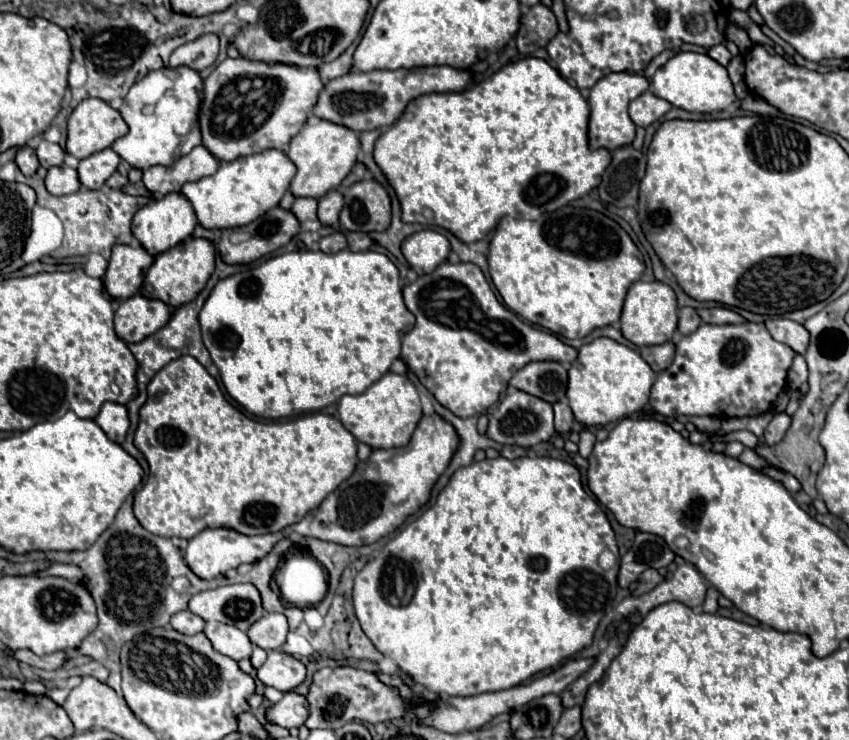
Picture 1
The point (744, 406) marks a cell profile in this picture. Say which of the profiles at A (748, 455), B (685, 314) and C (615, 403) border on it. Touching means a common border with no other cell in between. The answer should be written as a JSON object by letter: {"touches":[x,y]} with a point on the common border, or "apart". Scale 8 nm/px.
{"A":"apart","B":{"touches":[690,333]},"C":{"touches":[650,390]}}

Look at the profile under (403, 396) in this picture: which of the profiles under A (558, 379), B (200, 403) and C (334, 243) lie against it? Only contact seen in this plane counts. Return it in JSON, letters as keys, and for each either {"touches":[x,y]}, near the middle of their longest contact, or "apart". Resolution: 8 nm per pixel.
{"A":"apart","B":{"touches":[346,428]},"C":"apart"}

